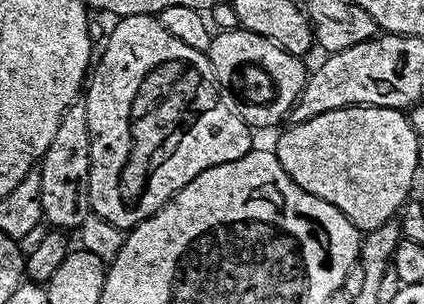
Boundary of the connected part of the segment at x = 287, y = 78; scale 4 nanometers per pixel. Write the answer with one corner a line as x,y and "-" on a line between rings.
246,28
218,31
207,55
218,82
226,92
233,95
239,114
250,129
269,128
280,120
284,121
293,109
293,103
305,89
306,61
302,57
292,56
275,42
263,38
263,34
249,32

